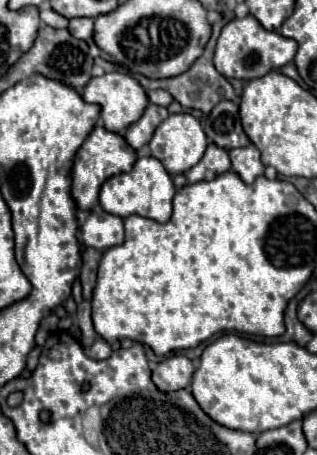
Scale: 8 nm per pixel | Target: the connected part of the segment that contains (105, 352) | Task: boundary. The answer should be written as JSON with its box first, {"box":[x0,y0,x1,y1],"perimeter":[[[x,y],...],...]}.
{"box":[85,339,111,361],"perimeter":[[[97,339],[91,347],[85,349],[85,353],[87,353],[87,357],[91,357],[91,359],[95,359],[95,361],[105,361],[105,359],[111,357],[111,347],[109,347],[107,341]]]}

